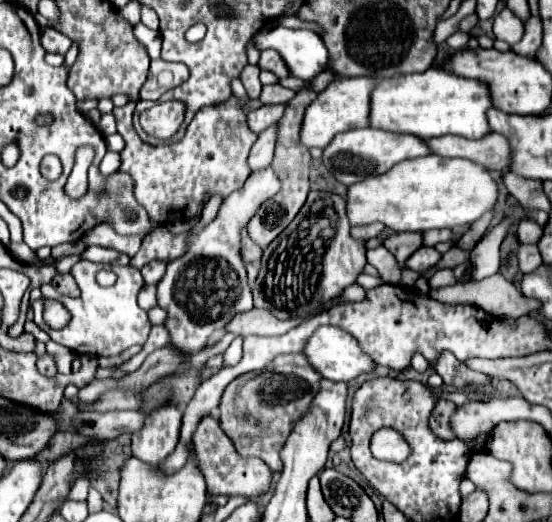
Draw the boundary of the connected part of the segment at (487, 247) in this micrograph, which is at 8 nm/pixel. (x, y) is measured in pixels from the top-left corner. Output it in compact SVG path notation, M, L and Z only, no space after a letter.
M519 210L509 220L503 220L499 226L491 228L471 250L470 262L472 264L471 280L483 280L485 276L493 276L499 270L499 246L505 238L507 228L515 218L523 218L523 210Z

